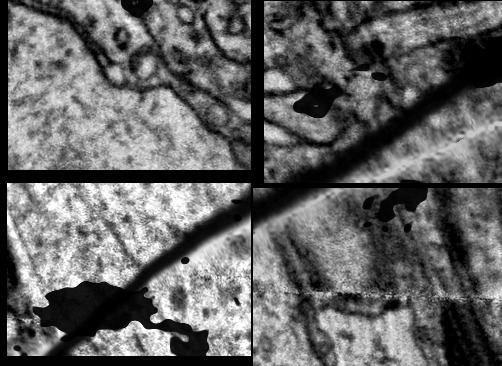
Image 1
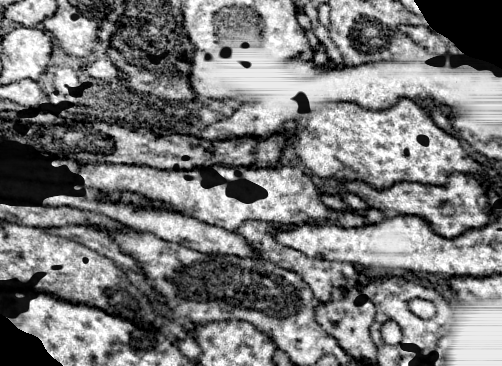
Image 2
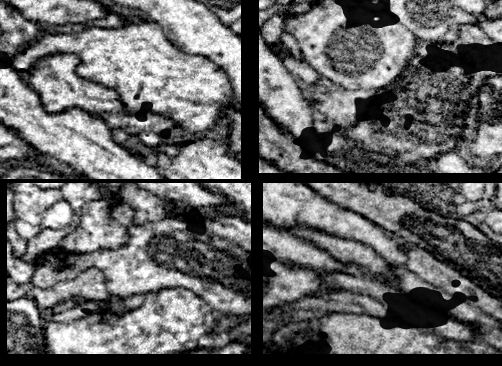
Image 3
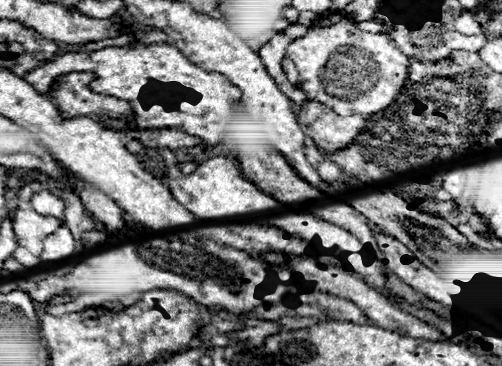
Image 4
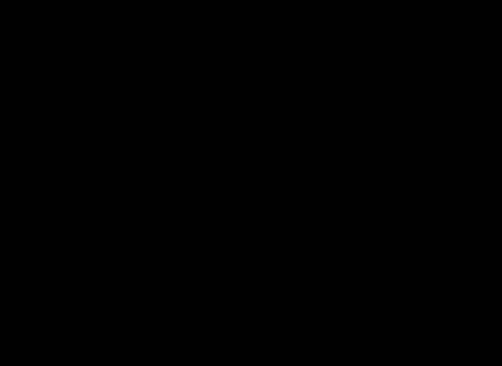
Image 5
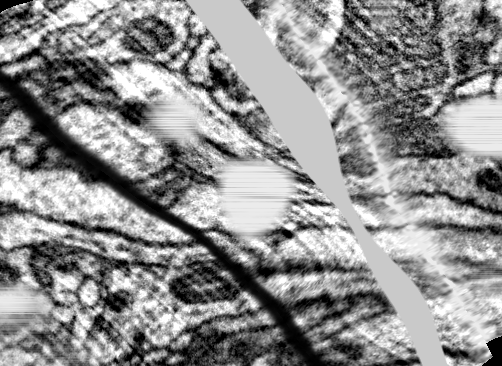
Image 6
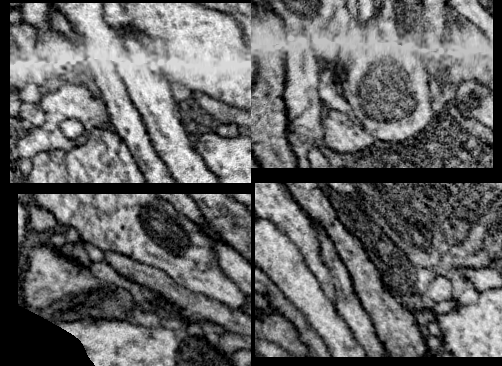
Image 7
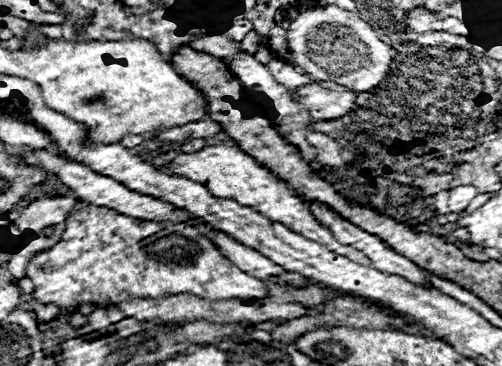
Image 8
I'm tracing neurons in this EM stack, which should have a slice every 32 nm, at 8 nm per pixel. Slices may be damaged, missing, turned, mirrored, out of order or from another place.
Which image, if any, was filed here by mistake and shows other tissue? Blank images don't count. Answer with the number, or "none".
1

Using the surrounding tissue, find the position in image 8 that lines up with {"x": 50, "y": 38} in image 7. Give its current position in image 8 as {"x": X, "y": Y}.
{"x": 15, "y": 152}

